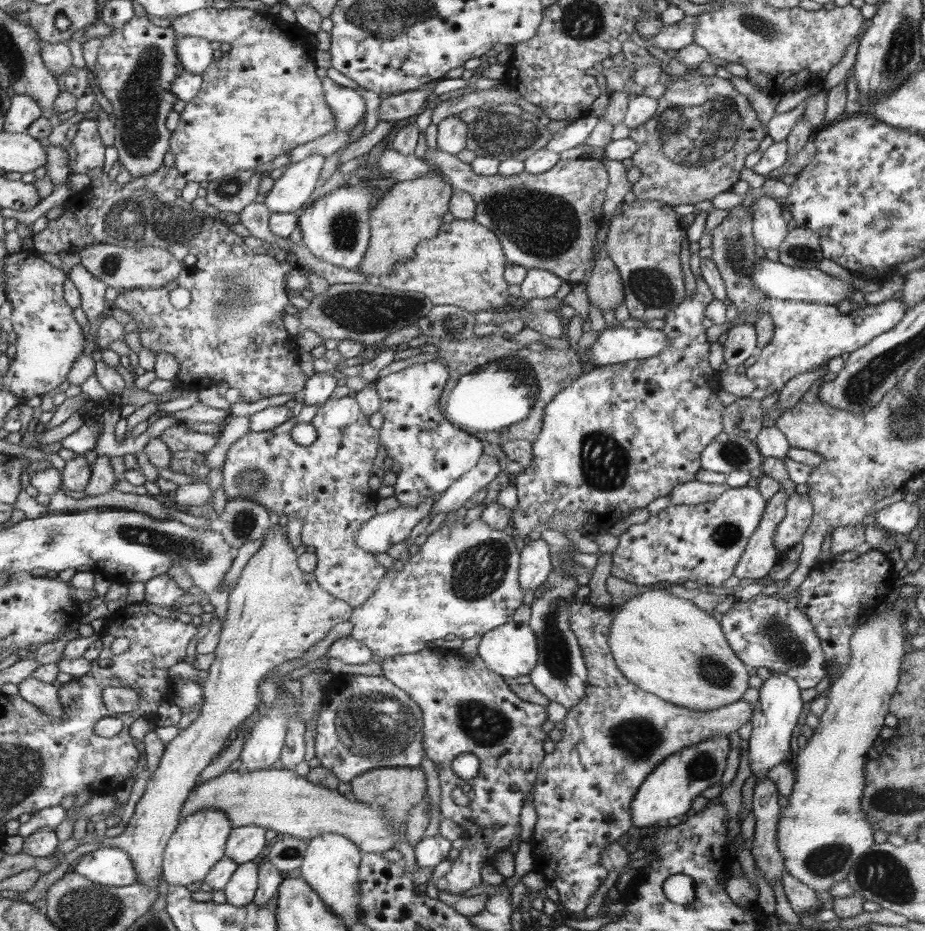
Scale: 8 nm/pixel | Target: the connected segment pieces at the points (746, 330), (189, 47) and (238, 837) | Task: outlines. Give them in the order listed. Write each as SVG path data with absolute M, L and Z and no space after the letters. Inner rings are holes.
M736 324L728 331L728 338L723 343L724 361L729 366L744 365L749 359L757 355L757 329L753 324Z
M178 36L178 55L185 71L204 74L210 63L214 62L210 41L202 37Z
M258 825L233 828L228 846L225 848L225 856L229 856L238 864L253 861L267 846L266 831Z

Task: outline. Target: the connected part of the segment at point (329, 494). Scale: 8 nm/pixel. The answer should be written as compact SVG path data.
M345 396L338 400L328 400L324 404L320 405L316 416L312 419L312 426L317 430L317 439L312 446L300 446L296 442L291 440L291 430L298 423L297 417L290 416L290 418L283 422L280 426L268 430L266 432L250 432L239 438L232 446L230 450L226 453L225 463L223 464L223 481L225 495L228 498L234 498L235 496L241 496L241 498L247 498L256 504L261 504L266 510L272 510L276 514L280 515L282 513L286 514L288 520L292 520L295 516L300 516L304 519L304 524L302 526L300 538L302 539L304 546L314 546L317 557L317 566L313 571L316 581L320 582L322 589L325 589L326 592L333 594L333 597L337 597L338 600L345 601L348 605L352 605L353 609L356 609L358 606L365 604L366 601L370 599L376 593L381 585L382 580L386 576L386 568L381 566L376 562L376 558L373 553L365 552L365 549L362 549L357 544L357 532L360 530L360 527L364 526L365 523L368 523L371 519L376 516L376 502L378 502L378 496L374 492L372 486L368 486L368 480L370 474L372 474L372 462L376 458L376 452L380 448L380 439L381 435L379 432L376 432L370 424L368 424L368 416L364 414L362 416L362 410L358 406L358 402L350 396Z

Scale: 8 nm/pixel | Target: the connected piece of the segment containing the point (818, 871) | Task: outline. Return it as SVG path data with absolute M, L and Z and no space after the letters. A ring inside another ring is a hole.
M894 603L887 604L888 611L876 613L876 619L871 620L869 618L868 622L862 626L858 626L858 629L853 633L852 639L852 658L849 660L846 666L842 667L840 677L826 690L825 694L827 696L827 708L819 716L820 723L815 728L814 733L807 738L807 743L804 748L797 749L796 755L794 756L794 761L792 762L792 767L794 769L795 779L792 788L792 794L788 797L788 805L781 808L779 819L777 820L776 831L776 844L781 856L783 856L784 868L794 876L798 878L803 884L807 884L810 888L817 892L821 890L830 890L830 886L834 882L840 882L840 880L847 880L848 873L850 872L851 866L854 861L862 856L871 846L874 844L874 834L875 830L873 825L870 824L868 817L865 815L865 811L861 805L861 799L864 798L865 790L865 764L868 762L868 750L872 748L874 740L878 738L880 734L880 728L884 726L884 716L888 714L888 704L891 704L890 698L892 694L896 691L896 686L898 684L898 678L901 678L901 666L904 662L904 656L906 650L904 650L904 630L900 626L900 614L894 610Z

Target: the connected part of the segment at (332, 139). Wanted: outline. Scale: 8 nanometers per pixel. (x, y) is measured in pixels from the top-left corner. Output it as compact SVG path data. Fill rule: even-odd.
M332 131L311 143L304 144L301 147L295 147L289 153L290 159L292 159L292 163L296 163L312 155L320 155L326 158L333 156L339 151L342 151L344 146L348 145L350 132L352 131L336 131L336 133Z

